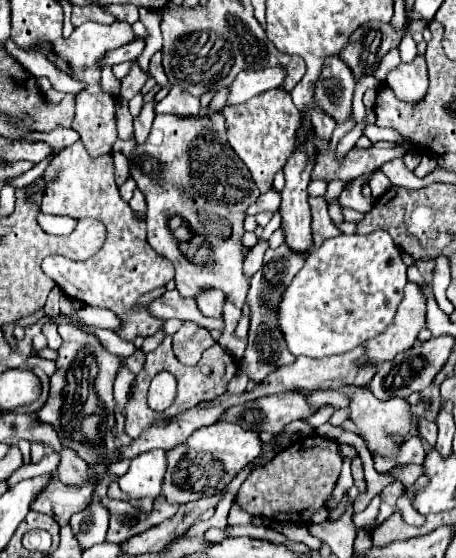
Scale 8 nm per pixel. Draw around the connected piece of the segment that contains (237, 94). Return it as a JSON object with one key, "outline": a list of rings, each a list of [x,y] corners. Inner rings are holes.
{"outline":[[[273,66],[273,68],[265,68],[265,70],[243,70],[229,86],[227,104],[233,106],[233,104],[247,102],[257,92],[281,86],[285,78],[287,78],[287,70],[283,66],[277,66],[277,68]]]}

